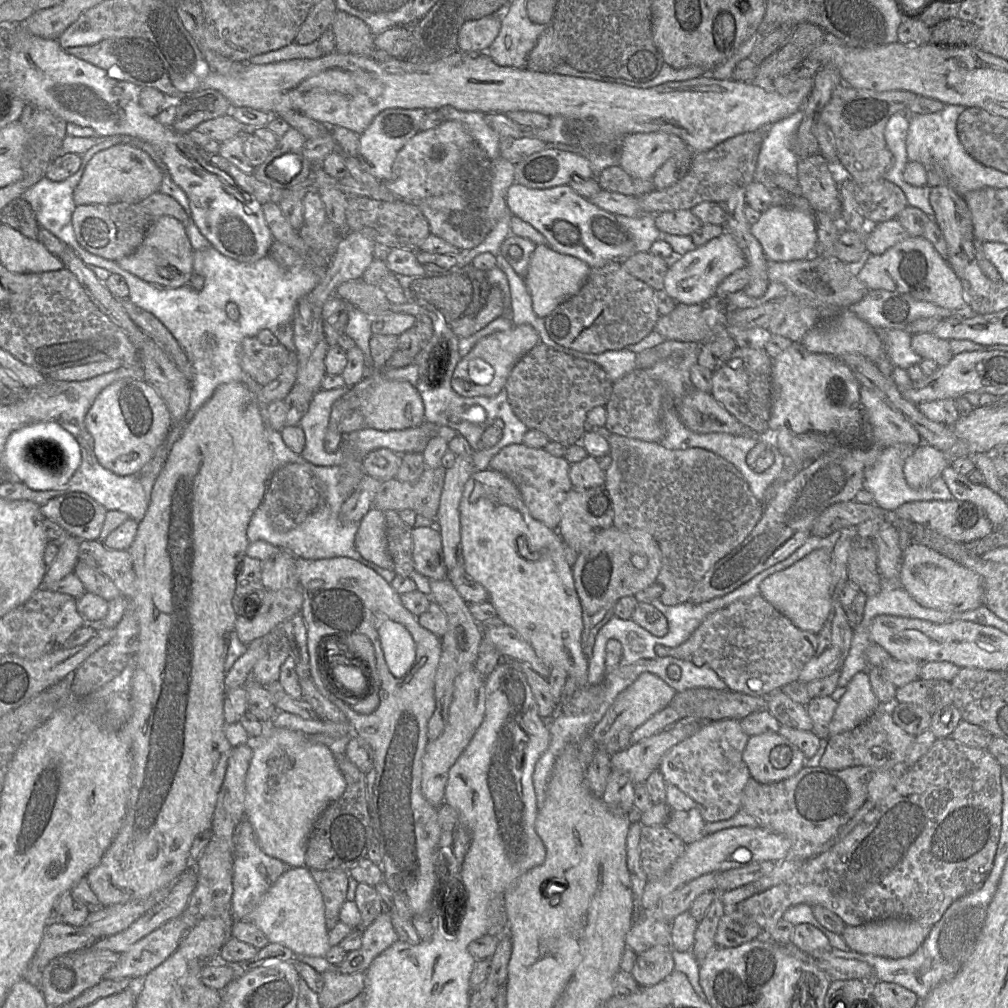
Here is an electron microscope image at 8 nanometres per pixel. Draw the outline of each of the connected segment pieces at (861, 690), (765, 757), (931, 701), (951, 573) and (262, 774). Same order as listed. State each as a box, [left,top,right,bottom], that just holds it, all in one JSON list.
[[829,671,878,736],[742,733,806,784],[895,679,953,714],[899,543,983,612],[245,723,346,867]]

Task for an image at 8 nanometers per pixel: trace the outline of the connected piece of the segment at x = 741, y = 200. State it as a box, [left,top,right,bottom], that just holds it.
[638,128,768,297]

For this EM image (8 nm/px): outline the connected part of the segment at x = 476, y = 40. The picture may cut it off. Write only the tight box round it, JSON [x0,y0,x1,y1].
[458,14,501,54]

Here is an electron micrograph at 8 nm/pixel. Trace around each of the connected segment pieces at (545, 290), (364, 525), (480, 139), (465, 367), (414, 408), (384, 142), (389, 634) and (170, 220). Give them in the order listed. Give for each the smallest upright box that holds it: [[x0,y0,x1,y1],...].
[[523,243,590,318],[355,507,394,570],[437,106,500,161],[451,324,539,397],[359,370,424,431],[357,108,426,181],[379,621,415,677],[117,216,194,288]]

